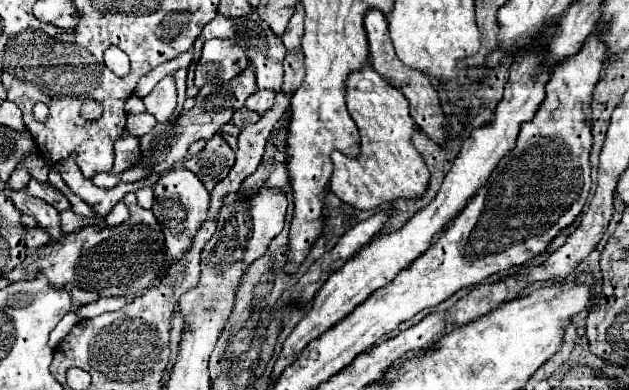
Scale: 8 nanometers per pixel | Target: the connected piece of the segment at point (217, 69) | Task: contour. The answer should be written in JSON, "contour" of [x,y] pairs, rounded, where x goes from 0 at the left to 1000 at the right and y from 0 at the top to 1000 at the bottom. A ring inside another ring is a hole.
{"contour":[[[355,100],[326,105],[320,151],[310,177],[308,215],[318,228],[323,218],[367,208],[367,192],[386,187],[393,167],[393,141],[374,110]]]}

